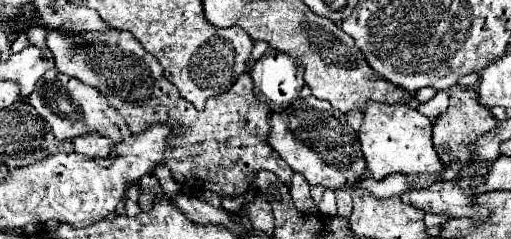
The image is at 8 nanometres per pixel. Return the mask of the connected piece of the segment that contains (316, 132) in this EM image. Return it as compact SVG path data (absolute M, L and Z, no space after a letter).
M310 95L308 99L298 99L296 103L292 103L292 107L288 107L282 113L272 113L270 119L272 119L272 131L268 143L292 167L292 171L304 175L308 185L320 185L324 189L336 191L344 189L344 183L356 183L356 179L364 179L364 175L368 173L364 155L360 151L358 133L348 125L346 115L342 111L336 111L328 101Z

